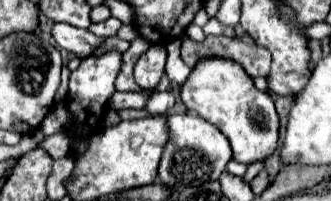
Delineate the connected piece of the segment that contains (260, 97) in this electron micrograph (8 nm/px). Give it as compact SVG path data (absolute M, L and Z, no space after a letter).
M202 62L184 82L180 96L190 112L206 118L226 134L236 162L264 162L276 152L280 124L274 100L268 92L260 92L252 78L240 66L234 66L234 62Z

